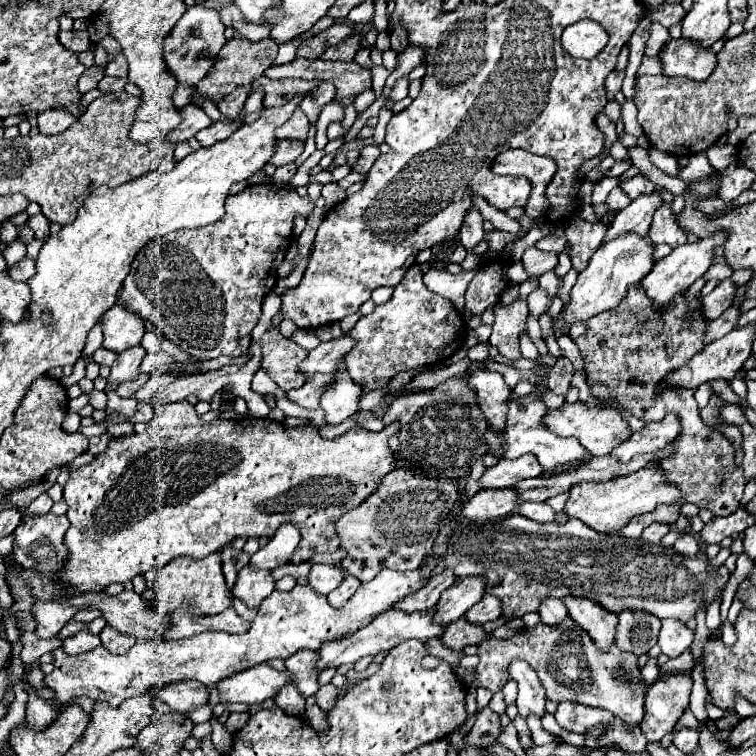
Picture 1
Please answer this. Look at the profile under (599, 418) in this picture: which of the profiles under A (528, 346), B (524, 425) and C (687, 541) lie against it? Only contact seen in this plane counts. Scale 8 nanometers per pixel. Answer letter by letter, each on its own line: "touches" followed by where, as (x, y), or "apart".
A: apart
B: touches (563, 436)
C: apart

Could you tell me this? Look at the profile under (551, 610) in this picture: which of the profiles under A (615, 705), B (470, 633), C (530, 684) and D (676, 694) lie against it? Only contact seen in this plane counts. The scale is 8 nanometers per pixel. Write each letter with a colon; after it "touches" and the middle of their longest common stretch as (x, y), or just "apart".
A: touches (556, 625)
B: apart
C: apart
D: apart

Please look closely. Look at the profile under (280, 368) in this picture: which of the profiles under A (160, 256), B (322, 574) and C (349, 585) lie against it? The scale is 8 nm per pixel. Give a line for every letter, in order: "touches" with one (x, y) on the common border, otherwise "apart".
A: touches (259, 318)
B: apart
C: apart

